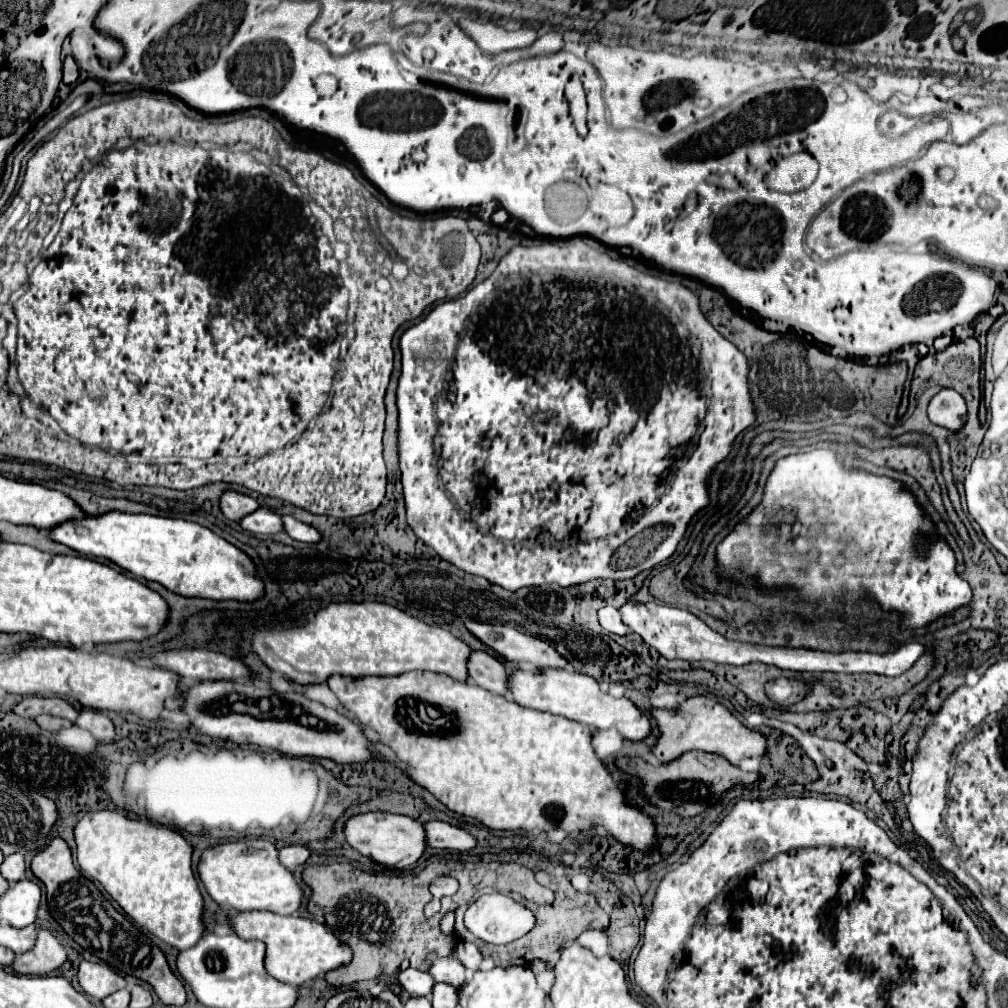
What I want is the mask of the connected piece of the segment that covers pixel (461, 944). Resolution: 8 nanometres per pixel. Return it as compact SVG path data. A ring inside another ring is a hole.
M458 941L452 955L470 971L476 971L480 967L480 961L482 961L482 955L478 951L478 947L474 943L468 943L468 941Z

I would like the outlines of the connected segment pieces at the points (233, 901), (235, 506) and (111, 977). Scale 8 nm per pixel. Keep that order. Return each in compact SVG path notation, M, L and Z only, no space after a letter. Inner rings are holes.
M266 839L226 841L206 849L198 863L200 881L206 893L218 903L228 903L236 911L272 911L278 915L292 915L302 901L302 889L292 873L280 865L278 849Z
M226 491L222 497L220 497L220 509L222 513L232 519L232 521L240 521L244 519L246 515L254 513L258 509L258 501L244 495L244 493L236 493L236 491Z
M82 961L80 963L78 983L84 989L84 993L94 997L96 1001L102 1001L112 991L118 991L118 989L126 987L126 981L124 981L122 975L114 973L106 965L92 963L92 961Z

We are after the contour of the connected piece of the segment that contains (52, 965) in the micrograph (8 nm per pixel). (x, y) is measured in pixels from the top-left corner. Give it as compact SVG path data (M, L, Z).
M38 929L34 947L18 955L12 963L12 969L20 975L46 975L58 969L64 961L66 961L66 949L58 943L58 939L50 931Z

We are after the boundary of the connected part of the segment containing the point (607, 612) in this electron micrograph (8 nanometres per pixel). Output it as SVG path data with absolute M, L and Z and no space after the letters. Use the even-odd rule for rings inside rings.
M604 607L604 609L598 611L598 617L600 617L600 625L602 625L606 631L610 631L610 633L614 633L614 635L620 635L620 637L624 637L624 635L630 633L628 627L622 623L622 617L620 617L620 611L618 611L618 609L614 609L614 607Z

